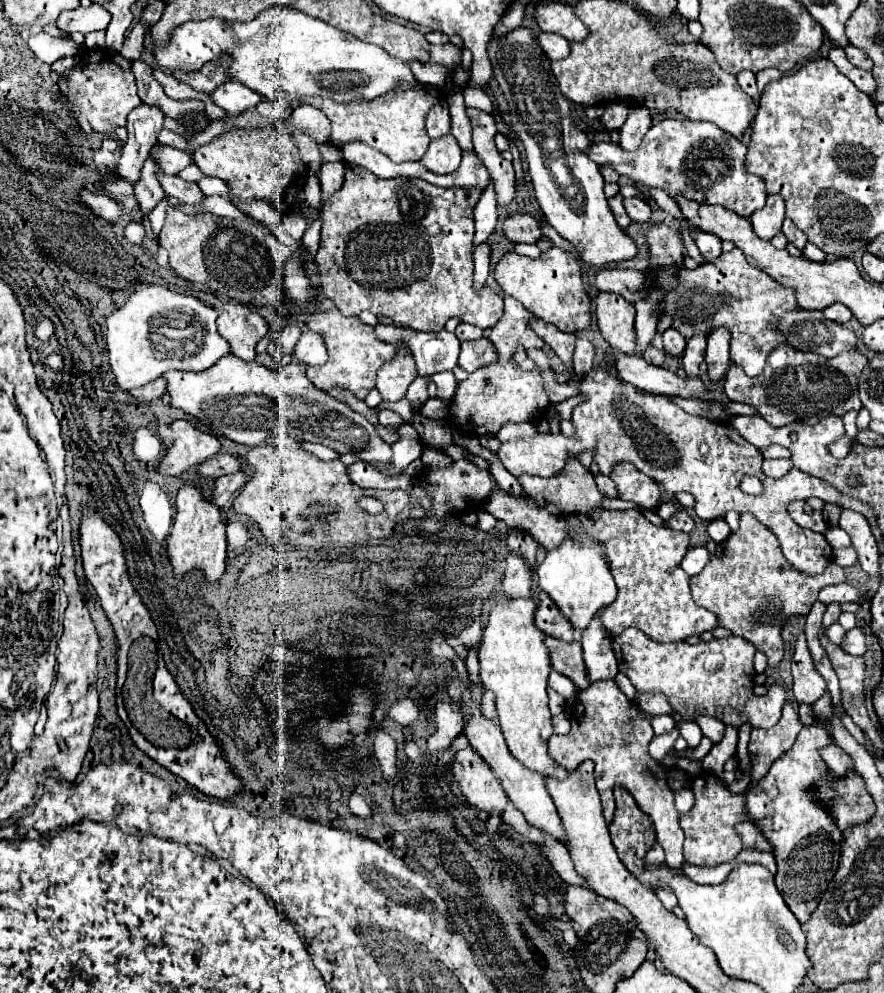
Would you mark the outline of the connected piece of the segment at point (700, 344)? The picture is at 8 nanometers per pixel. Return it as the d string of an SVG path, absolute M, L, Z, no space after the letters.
M697 332L697 336L687 340L687 348L681 360L687 376L699 376L699 364L703 362L705 356L705 344L707 344L707 334L703 332Z

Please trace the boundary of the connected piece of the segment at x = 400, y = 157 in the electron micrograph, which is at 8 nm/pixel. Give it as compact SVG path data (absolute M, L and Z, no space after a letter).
M417 84L415 88L395 88L385 96L373 98L373 100L359 100L359 102L335 102L335 100L325 100L321 96L303 96L299 104L311 104L319 108L333 126L329 144L343 148L345 144L361 142L367 144L385 156L389 156L393 162L405 162L405 160L419 160L427 146L429 146L429 136L425 132L425 114L427 110L439 100L439 92L423 84Z

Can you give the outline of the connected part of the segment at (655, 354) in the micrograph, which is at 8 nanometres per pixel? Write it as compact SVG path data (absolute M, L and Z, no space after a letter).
M649 346L649 348L643 352L643 358L645 358L649 364L653 364L653 366L663 366L663 362L665 362L665 352Z

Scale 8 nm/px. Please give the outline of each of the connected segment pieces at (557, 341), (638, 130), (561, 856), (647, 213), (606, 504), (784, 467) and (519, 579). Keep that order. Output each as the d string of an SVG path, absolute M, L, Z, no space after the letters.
M531 318L529 326L557 352L557 356L563 360L563 364L567 366L571 378L577 378L571 362L573 362L573 352L575 349L576 336L575 334L563 333L558 330L553 324L547 324L543 322L541 318Z
M641 106L631 108L625 124L619 130L619 134L621 134L619 144L627 150L637 150L641 138L645 136L645 132L649 128L651 128L651 112L647 108L641 108Z
M545 836L545 842L539 844L539 850L543 856L547 856L547 860L551 860L555 872L573 886L581 886L581 888L589 888L589 884L585 884L585 880L581 876L577 876L577 870L573 868L573 860L569 860L569 850L557 842L551 836Z
M625 198L623 200L627 214L631 216L633 222L649 222L651 220L651 208L645 200L641 198Z
M607 497L603 498L602 502L600 503L600 507L602 509L607 509L607 510L628 510L628 509L637 509L637 508L641 509L632 502L627 502L619 498L610 499Z
M783 458L783 460L765 460L763 462L763 472L771 478L781 478L785 476L789 470L793 468L791 458Z
M509 552L505 578L503 578L505 596L507 598L529 598L533 580L535 580L535 574L533 574L533 568L527 564L527 560L517 552Z

